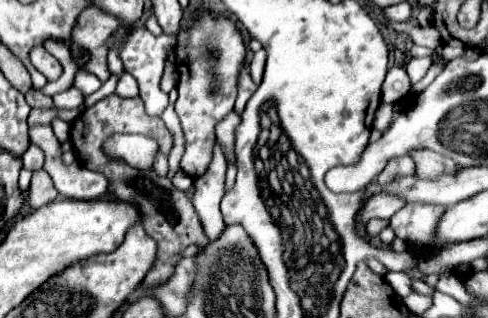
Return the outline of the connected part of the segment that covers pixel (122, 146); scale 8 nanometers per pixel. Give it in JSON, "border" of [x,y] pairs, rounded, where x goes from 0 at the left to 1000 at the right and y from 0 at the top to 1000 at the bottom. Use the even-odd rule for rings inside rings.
{"border":[[[242,421],[225,428],[225,440],[209,453],[209,472],[217,491],[225,491],[225,503],[250,503],[283,535],[299,535],[311,522],[324,453],[291,421]]]}

